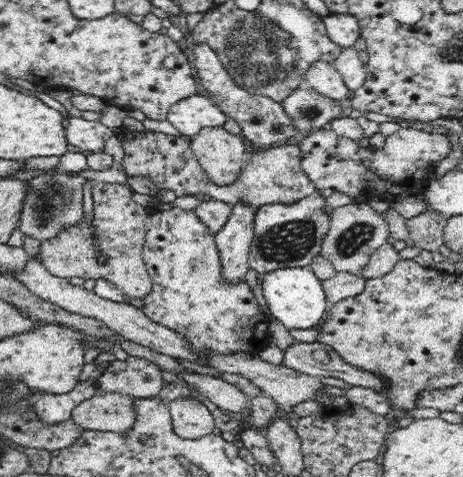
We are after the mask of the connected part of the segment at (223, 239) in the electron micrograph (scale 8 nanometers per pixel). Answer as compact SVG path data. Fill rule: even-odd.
M238 201L232 205L232 210L226 224L215 232L215 241L222 263L222 277L226 281L236 282L244 279L249 265L250 246L254 234L254 220L257 208L250 203Z

